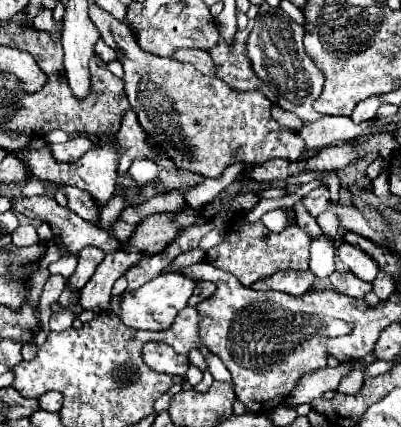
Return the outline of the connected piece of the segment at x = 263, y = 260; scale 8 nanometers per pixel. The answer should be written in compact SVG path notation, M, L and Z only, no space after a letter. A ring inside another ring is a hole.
M237 217L229 223L225 241L207 251L207 261L217 269L233 273L241 281L241 285L249 287L251 283L265 279L281 269L305 271L309 265L309 245L311 239L303 229L299 229L299 225L289 225L283 233L273 233L265 225L261 225L261 221L245 223L245 219Z

